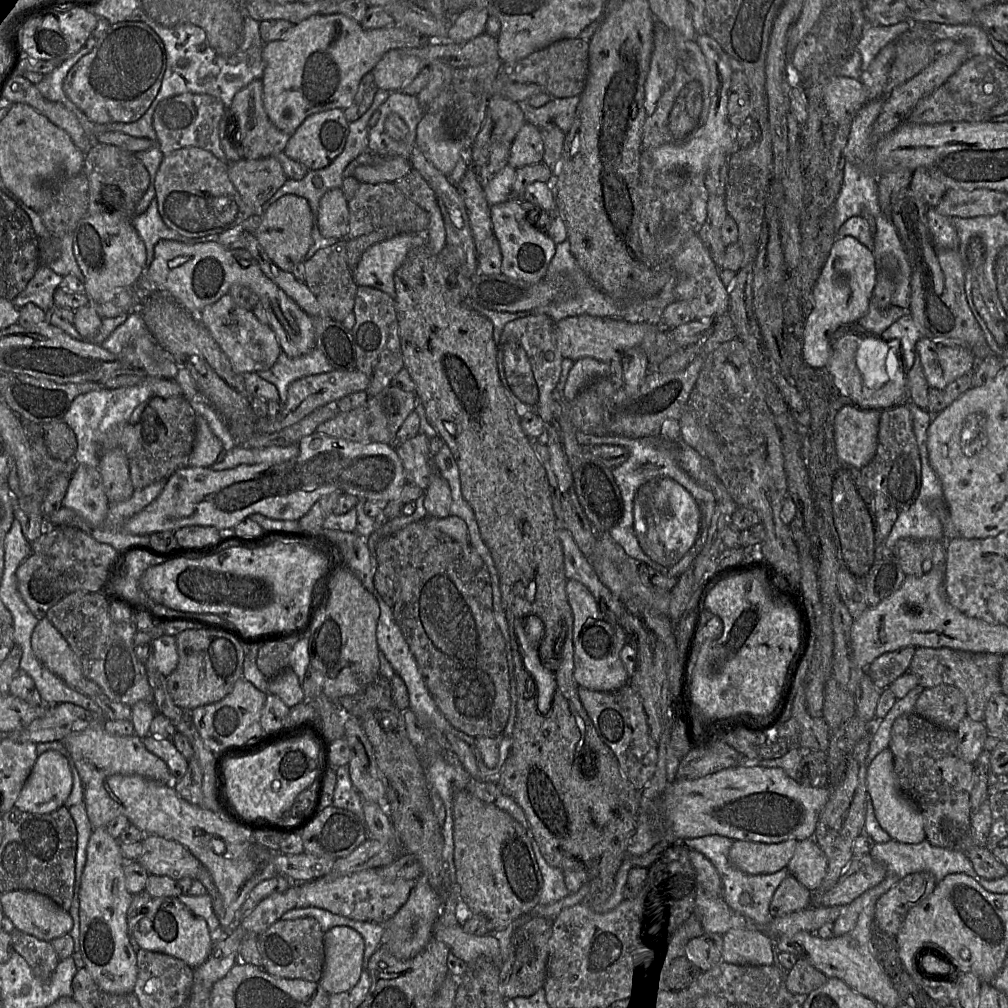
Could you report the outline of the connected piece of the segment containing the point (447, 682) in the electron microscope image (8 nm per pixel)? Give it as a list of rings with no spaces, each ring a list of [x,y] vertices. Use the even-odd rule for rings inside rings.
[[[426,519],[410,523],[378,541],[374,549],[378,570],[394,585],[395,621],[441,713],[454,728],[468,736],[495,736],[506,726],[511,700],[505,640],[493,614],[489,571],[469,543],[454,540]]]

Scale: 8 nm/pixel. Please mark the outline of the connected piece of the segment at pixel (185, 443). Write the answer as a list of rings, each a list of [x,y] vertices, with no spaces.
[[[184,396],[152,397],[139,422],[115,425],[100,436],[98,454],[101,458],[112,449],[122,448],[128,459],[134,490],[143,489],[159,480],[168,479],[178,469],[190,466],[189,458],[195,440],[195,418],[193,405]]]

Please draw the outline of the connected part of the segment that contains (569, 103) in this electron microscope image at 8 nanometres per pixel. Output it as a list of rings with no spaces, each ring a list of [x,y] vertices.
[[[579,96],[568,98],[551,98],[545,105],[531,107],[526,102],[520,103],[526,122],[538,128],[554,123],[564,133],[568,132],[575,116]]]

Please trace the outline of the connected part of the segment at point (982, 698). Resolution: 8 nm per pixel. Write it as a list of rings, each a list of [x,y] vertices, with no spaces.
[[[920,646],[916,647],[909,671],[918,678],[919,685],[925,688],[939,684],[955,686],[966,698],[967,716],[974,721],[984,721],[989,699],[1003,692],[1000,682],[1001,662],[1001,654]]]

